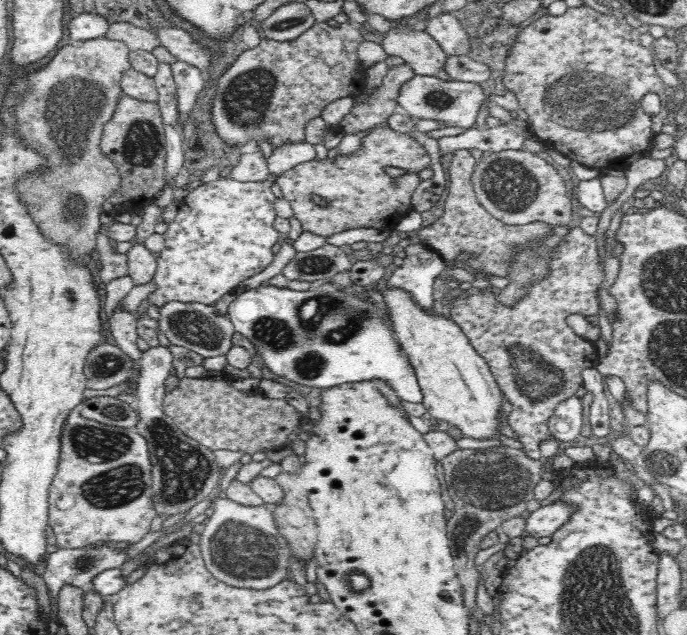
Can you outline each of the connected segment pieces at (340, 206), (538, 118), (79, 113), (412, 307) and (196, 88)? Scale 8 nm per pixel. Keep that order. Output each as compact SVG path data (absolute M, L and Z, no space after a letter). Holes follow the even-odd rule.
M378 126L363 135L362 148L350 158L337 157L334 162L312 160L280 175L275 182L281 188L283 197L291 204L292 213L301 224L301 228L318 236L330 236L334 232L344 232L349 228L378 228L382 232L394 231L394 226L413 206L411 198L420 184L418 172L431 166L427 150L409 134L396 132L388 126ZM386 167L400 169L400 176L390 176Z
M586 4L568 7L559 16L543 15L532 24L522 25L506 56L501 83L515 94L520 108L529 116L529 130L546 149L560 152L595 169L624 169L641 157L654 143L650 116L642 111L642 97L657 94L663 106L670 99L658 77L650 48L640 43L638 28L632 28L620 15L605 14Z
M106 37L86 40L80 48L71 45L59 47L50 64L27 75L32 92L28 92L24 102L15 108L19 136L23 136L29 146L48 157L50 163L48 174L30 175L17 184L19 196L27 204L43 235L62 246L67 244L71 256L77 260L84 260L90 252L96 251L96 234L101 226L100 214L104 212L102 202L120 188L120 172L113 161L100 151L98 144L103 126L112 118L114 108L123 94L122 76L131 68L130 52L126 43Z
M379 286L377 299L385 305L388 311L388 319L392 323L393 337L400 343L400 346L408 359L410 366L414 368L414 375L418 381L423 394L423 404L434 419L437 426L454 424L460 428L462 436L468 438L480 438L486 440L494 434L498 434L498 412L502 406L502 391L490 370L489 364L477 353L472 346L465 332L451 318L444 314L426 310L416 301L414 296L395 286Z
M181 61L172 64L172 73L177 86L178 126L181 132L199 93L204 89L206 76L196 66Z

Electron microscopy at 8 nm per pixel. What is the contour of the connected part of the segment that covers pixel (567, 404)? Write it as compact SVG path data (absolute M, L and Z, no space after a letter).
M575 395L557 404L547 422L551 436L558 440L564 440L564 442L570 442L578 434L581 434L582 424L584 424L582 404L580 398Z

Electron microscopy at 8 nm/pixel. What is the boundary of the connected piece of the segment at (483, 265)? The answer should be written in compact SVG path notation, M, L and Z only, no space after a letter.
M468 149L455 150L450 162L450 178L448 180L448 197L445 201L444 216L433 224L420 228L418 236L424 244L435 250L445 260L454 260L462 252L470 252L467 263L472 268L483 270L485 274L504 277L508 268L514 264L514 248L524 246L536 238L542 238L552 232L549 225L543 222L533 222L523 225L504 224L494 218L481 204L475 195L471 176L476 167Z

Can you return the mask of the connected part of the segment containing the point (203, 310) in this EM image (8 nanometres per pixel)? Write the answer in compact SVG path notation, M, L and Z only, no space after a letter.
M232 288L226 292L220 301L212 305L201 303L170 302L166 307L159 310L159 330L166 334L170 344L183 346L192 350L202 358L212 358L226 355L232 348L232 336L235 328L227 315L229 305L237 298L240 289Z

